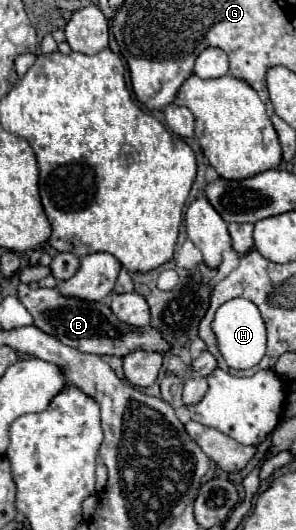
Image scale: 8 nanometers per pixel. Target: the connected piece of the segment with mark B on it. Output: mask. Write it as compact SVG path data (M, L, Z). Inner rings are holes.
M26 284L18 286L18 298L26 306L26 310L34 318L34 326L50 336L56 336L62 344L76 348L80 352L98 354L98 356L128 356L134 350L152 350L152 352L168 352L168 342L160 336L160 330L154 326L136 328L120 322L116 314L104 302L88 302L76 300L74 296L64 296L54 288L38 288L30 290Z

